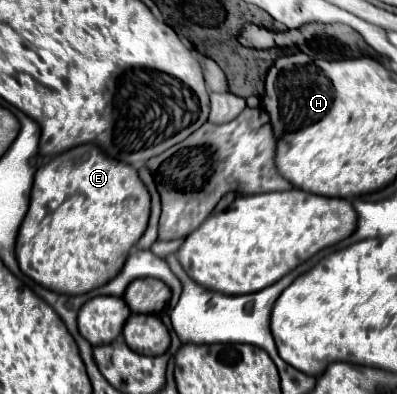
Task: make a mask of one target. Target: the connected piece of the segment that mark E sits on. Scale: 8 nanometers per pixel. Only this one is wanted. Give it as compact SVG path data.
M83 144L55 156L37 170L31 206L17 238L17 260L21 270L37 284L61 294L87 294L113 280L129 250L143 236L151 214L151 196L135 168L105 156L95 144Z

